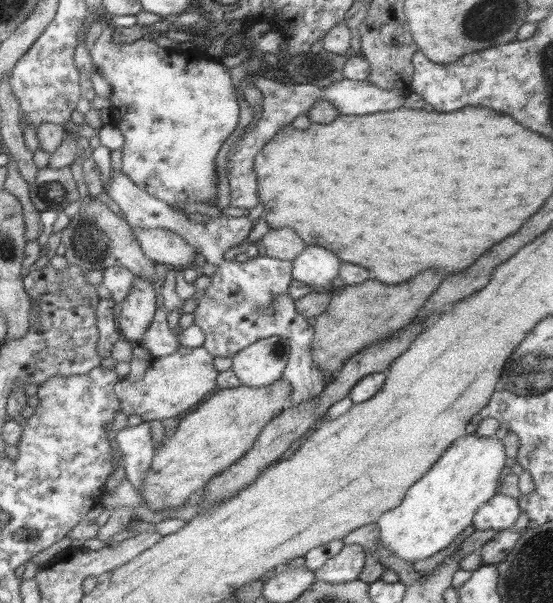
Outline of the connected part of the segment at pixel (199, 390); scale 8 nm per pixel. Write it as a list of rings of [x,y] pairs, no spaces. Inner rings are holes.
[[[179,347],[168,356],[152,358],[147,363],[142,378],[132,381],[126,377],[118,379],[113,386],[119,398],[121,412],[125,415],[136,414],[142,421],[162,420],[184,414],[186,408],[204,400],[210,390],[214,390],[217,370],[213,356],[203,347]]]

